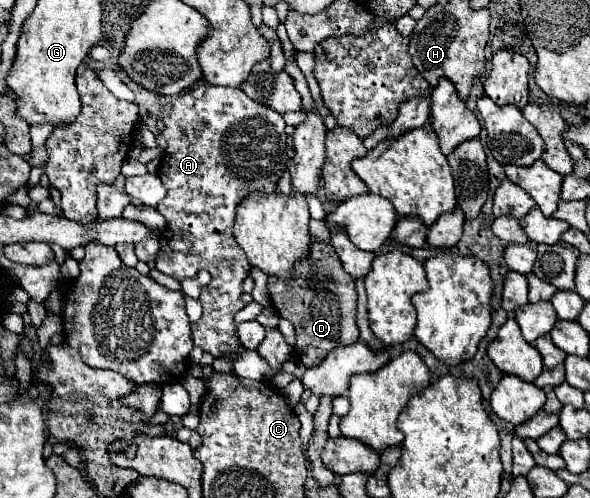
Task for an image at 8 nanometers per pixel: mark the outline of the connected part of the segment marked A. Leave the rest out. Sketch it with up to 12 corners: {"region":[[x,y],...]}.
{"region":[[199,84],[163,118],[155,268],[211,274],[193,342],[237,352],[247,192],[287,168],[285,122]]}

